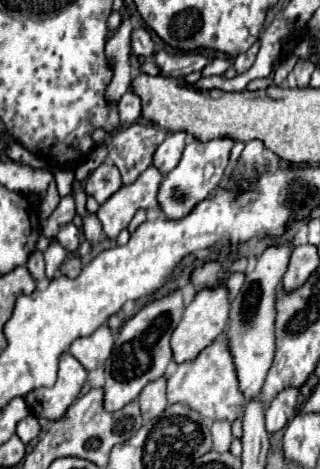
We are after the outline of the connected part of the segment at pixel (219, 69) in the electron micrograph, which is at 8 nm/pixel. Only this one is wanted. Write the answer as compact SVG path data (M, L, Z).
M214 59L204 71L202 71L202 75L204 77L210 77L210 75L224 75L226 73L226 69L230 67L230 59Z

